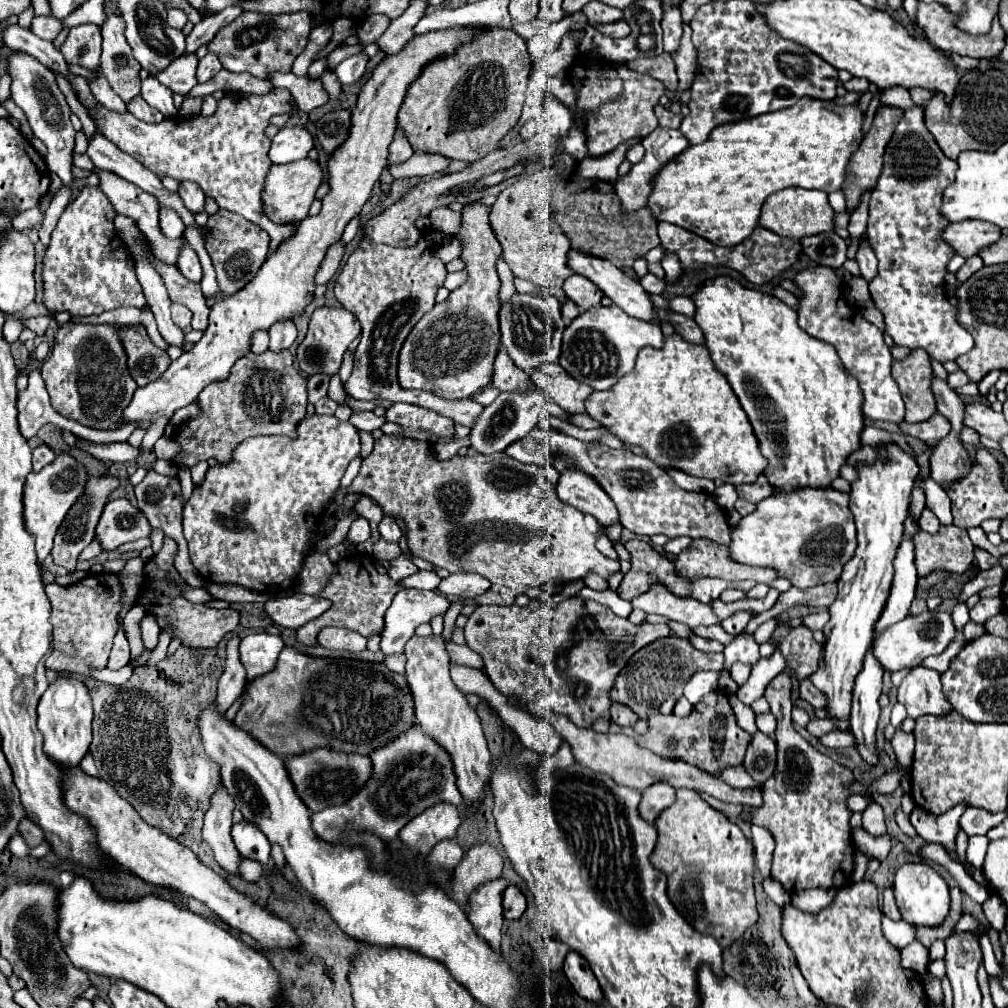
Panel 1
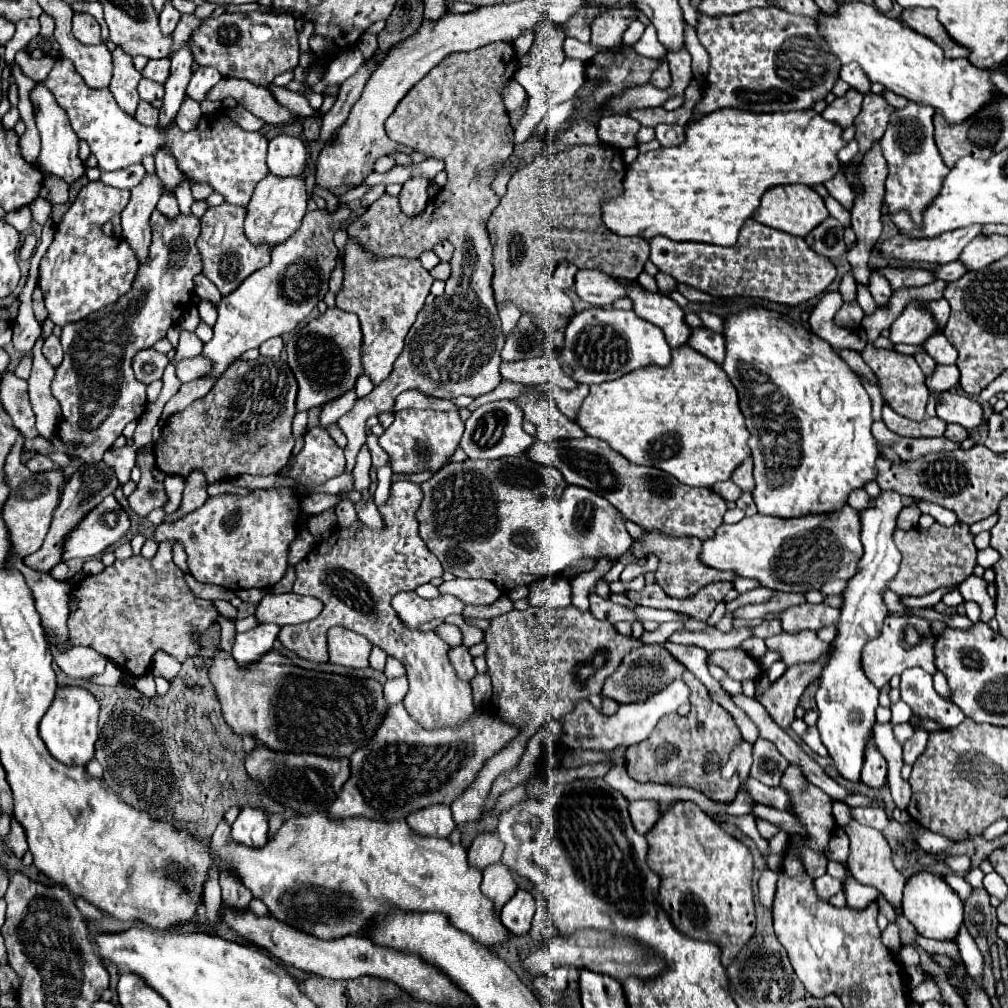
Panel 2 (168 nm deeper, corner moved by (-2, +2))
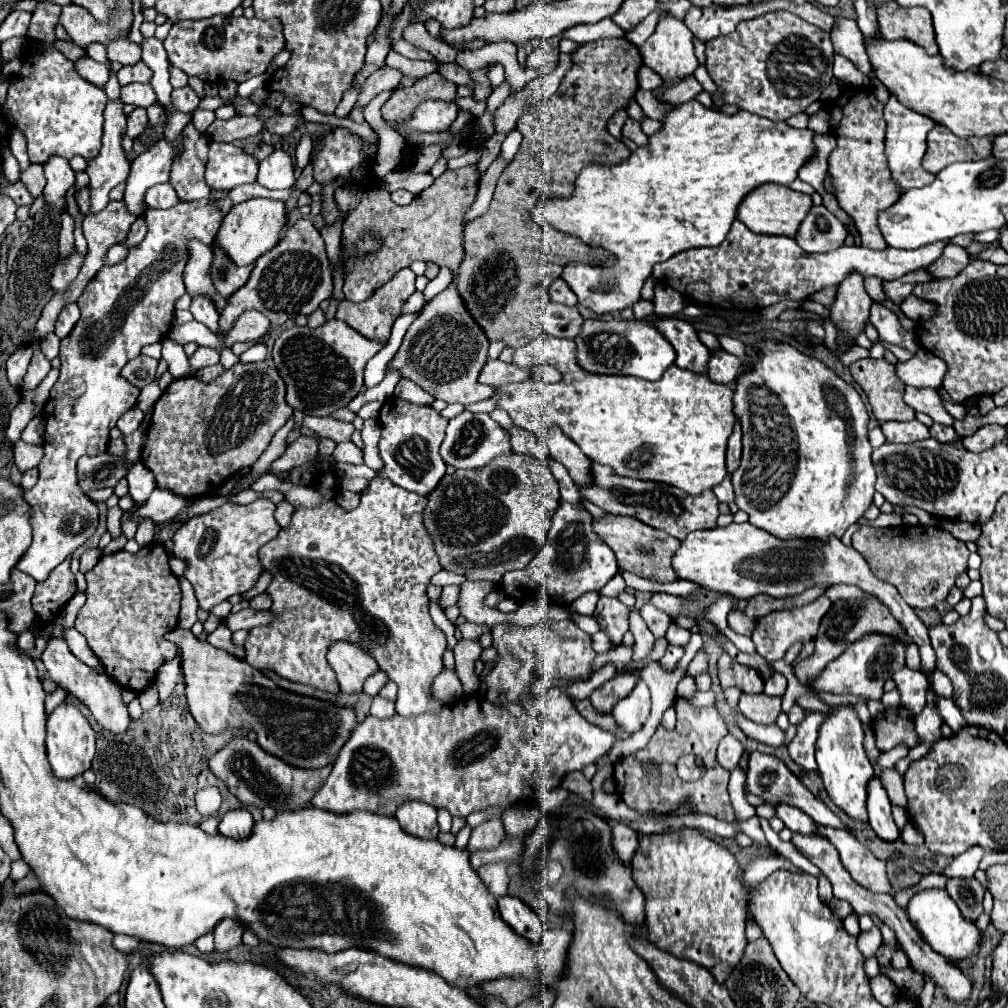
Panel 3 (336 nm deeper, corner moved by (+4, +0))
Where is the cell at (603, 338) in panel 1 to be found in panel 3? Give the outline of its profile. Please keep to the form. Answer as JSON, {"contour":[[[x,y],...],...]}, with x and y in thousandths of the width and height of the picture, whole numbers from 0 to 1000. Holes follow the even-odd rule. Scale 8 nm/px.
{"contour":[[[581,316],[569,336],[573,362],[583,370],[595,372],[629,372],[643,378],[653,378],[669,360],[669,344],[643,318],[621,316]]]}

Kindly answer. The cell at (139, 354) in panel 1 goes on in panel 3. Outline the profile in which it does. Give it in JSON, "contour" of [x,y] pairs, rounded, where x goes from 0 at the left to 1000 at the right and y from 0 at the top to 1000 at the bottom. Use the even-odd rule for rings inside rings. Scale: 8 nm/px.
{"contour":[[[137,352],[135,356],[129,356],[123,366],[121,366],[121,374],[127,376],[133,384],[141,386],[147,380],[153,378],[155,374],[155,366],[157,366],[157,356],[145,354],[145,352]]]}

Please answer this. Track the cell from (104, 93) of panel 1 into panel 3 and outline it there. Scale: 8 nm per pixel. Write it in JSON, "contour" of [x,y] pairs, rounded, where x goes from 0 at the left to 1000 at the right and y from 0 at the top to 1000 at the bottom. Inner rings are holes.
{"contour":[[[89,55],[79,57],[79,59],[73,63],[73,68],[75,68],[75,72],[77,72],[81,78],[85,78],[87,82],[91,82],[91,84],[95,84],[95,86],[103,86],[103,82],[107,80],[107,68],[105,68],[101,63],[93,61]]]}

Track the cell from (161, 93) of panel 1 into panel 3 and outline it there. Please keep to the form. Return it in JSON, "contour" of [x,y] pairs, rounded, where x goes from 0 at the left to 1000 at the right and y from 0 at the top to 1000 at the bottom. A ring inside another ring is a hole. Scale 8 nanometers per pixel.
{"contour":[[[129,82],[121,86],[119,98],[121,102],[129,102],[135,106],[147,106],[155,102],[155,92],[151,90],[149,82]]]}

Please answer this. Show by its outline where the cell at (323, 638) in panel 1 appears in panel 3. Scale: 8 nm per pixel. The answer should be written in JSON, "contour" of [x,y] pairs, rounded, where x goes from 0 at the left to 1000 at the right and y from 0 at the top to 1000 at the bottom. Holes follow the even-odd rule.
{"contour":[[[347,636],[329,638],[325,644],[325,658],[331,664],[335,680],[341,688],[357,686],[361,674],[375,666],[375,658]]]}

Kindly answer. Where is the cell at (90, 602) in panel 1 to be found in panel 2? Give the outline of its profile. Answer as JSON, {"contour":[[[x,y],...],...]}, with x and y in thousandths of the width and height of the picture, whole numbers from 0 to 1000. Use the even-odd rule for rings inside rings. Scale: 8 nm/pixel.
{"contour":[[[161,537],[157,539],[157,547],[151,555],[143,555],[139,551],[131,551],[123,557],[113,557],[109,563],[105,563],[99,570],[85,572],[77,582],[77,604],[67,612],[67,624],[69,624],[69,640],[77,642],[91,642],[105,654],[113,656],[121,668],[131,672],[141,672],[151,662],[151,652],[159,644],[167,650],[171,650],[177,656],[185,656],[187,652],[196,648],[196,638],[190,636],[188,628],[202,628],[216,612],[216,606],[210,596],[196,594],[188,582],[183,576],[181,566],[171,557],[171,541],[173,537]]]}

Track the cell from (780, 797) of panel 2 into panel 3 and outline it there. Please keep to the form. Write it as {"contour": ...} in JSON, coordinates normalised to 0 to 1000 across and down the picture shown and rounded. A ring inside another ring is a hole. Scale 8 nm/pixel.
{"contour":[[[780,797],[770,799],[770,809],[774,813],[778,813],[778,818],[784,824],[794,824],[794,826],[810,826],[810,816],[806,813],[802,813],[802,809],[798,809],[794,803],[784,801]]]}

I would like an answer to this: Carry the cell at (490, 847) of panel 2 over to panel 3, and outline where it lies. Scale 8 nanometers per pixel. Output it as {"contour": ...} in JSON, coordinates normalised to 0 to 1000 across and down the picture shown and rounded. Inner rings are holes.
{"contour":[[[490,811],[486,814],[480,814],[478,818],[474,818],[468,824],[468,830],[466,830],[462,842],[466,846],[480,844],[480,842],[492,842],[498,832],[500,832],[500,818],[498,818],[496,811]]]}

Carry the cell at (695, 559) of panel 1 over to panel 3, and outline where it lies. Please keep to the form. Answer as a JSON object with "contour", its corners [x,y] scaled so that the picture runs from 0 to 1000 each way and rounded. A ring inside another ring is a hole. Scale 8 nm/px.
{"contour":[[[603,511],[599,515],[589,515],[589,523],[591,529],[595,531],[595,535],[599,535],[599,539],[603,539],[603,543],[607,543],[613,563],[617,563],[619,566],[631,568],[633,572],[651,576],[651,578],[667,578],[673,574],[669,563],[667,563],[667,553],[675,543],[675,537],[663,529],[659,529],[657,525],[649,525],[649,523],[641,523],[637,517],[629,515],[629,513],[609,513]]]}

